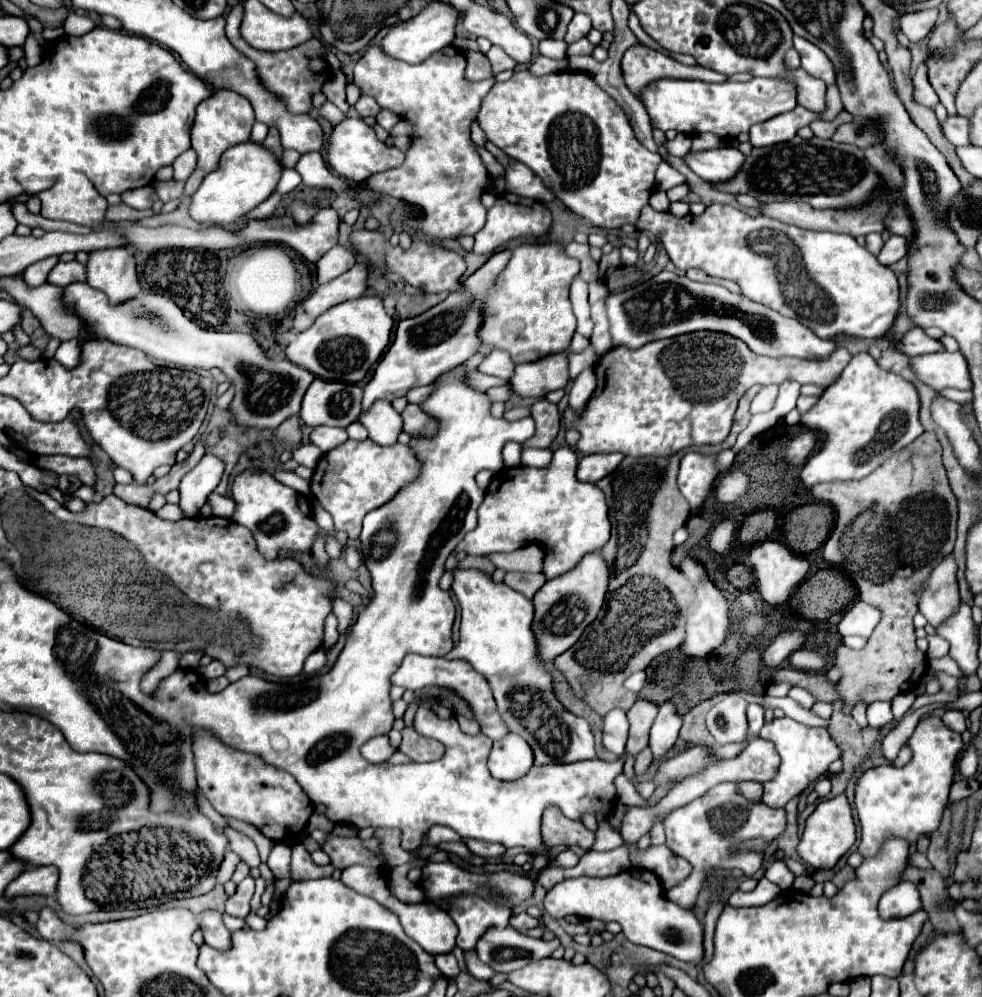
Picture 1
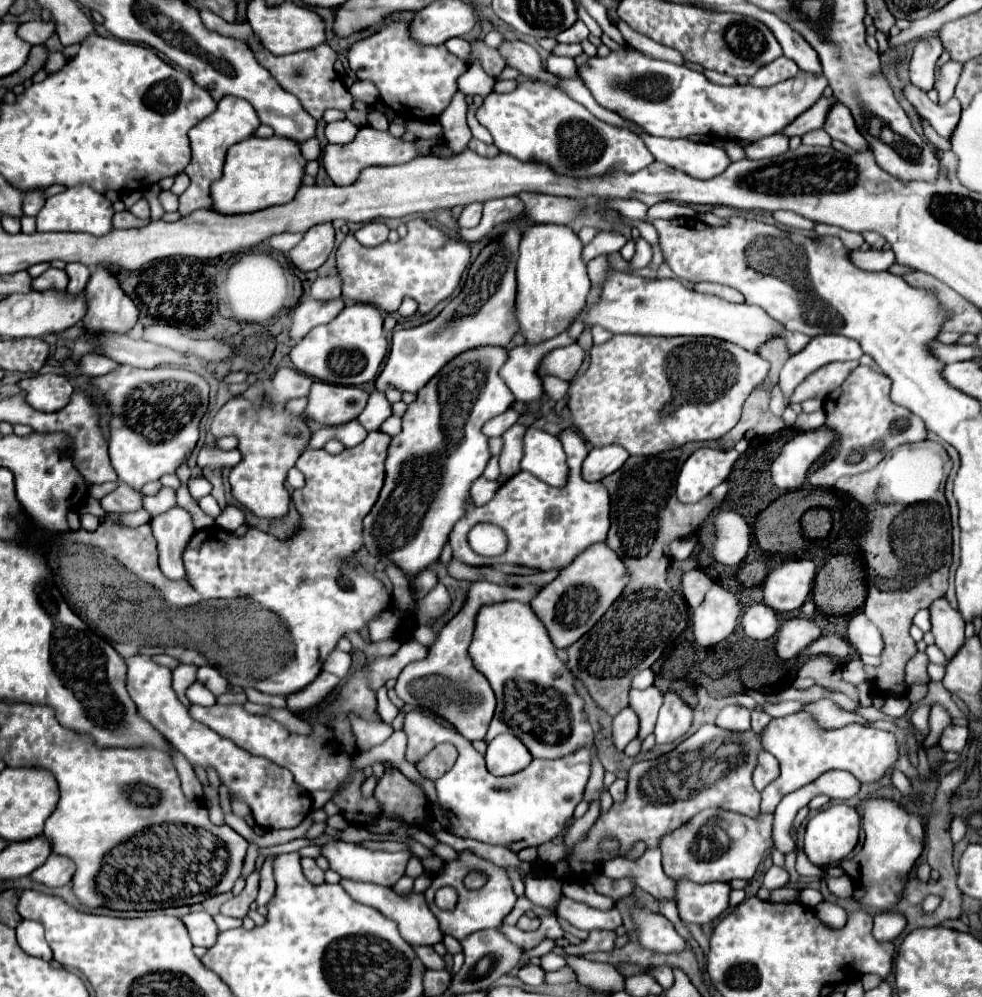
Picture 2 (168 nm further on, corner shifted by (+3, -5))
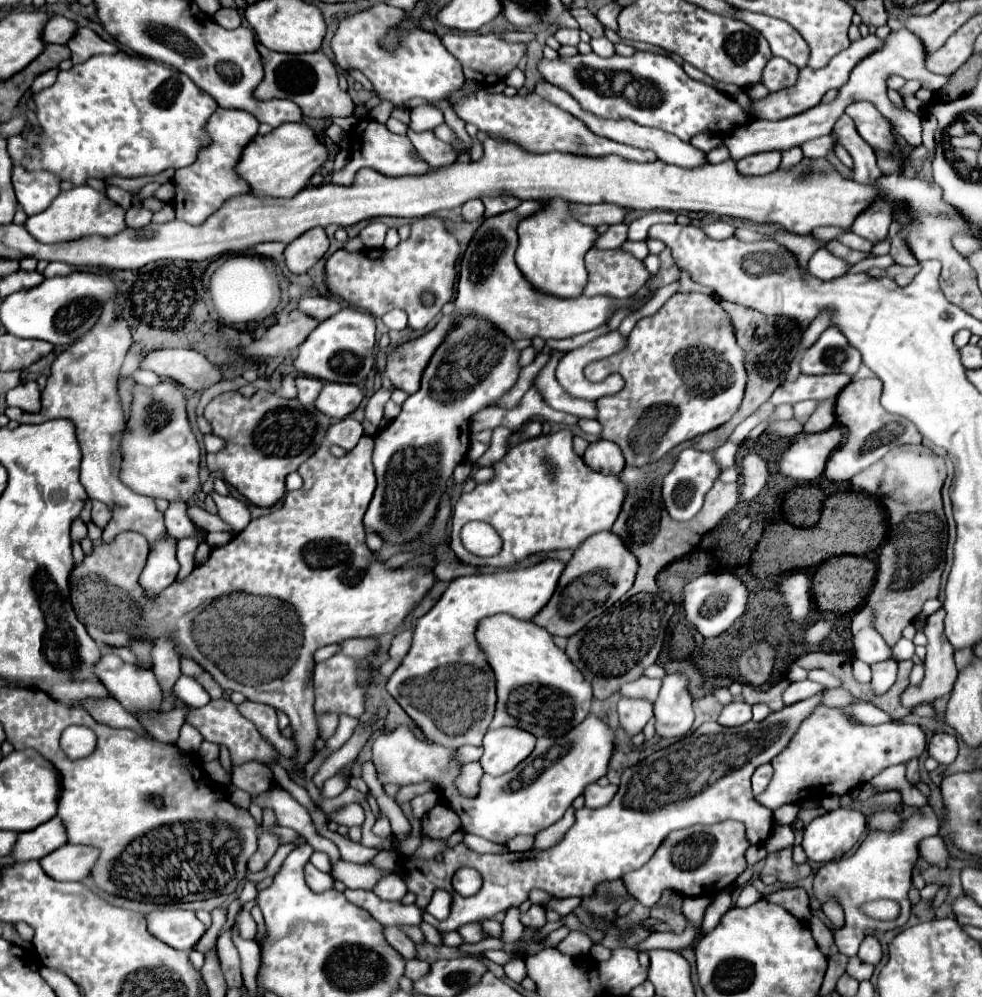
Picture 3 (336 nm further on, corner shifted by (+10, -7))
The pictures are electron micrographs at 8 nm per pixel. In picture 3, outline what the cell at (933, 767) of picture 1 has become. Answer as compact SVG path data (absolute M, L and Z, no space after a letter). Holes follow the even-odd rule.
M930 805L921 808L921 813L913 815L905 820L903 827L895 833L869 833L855 855L839 861L825 863L817 873L813 881L813 893L819 899L819 903L825 903L827 899L837 899L839 905L845 911L845 927L841 931L835 931L835 943L841 953L853 957L857 955L857 949L861 941L867 935L873 935L877 931L891 931L897 927L903 927L911 915L911 903L907 899L907 893L911 889L911 869L913 863L919 859L917 843L923 837L937 835L939 821ZM875 899L893 899L901 905L901 915L897 921L881 923L871 921L869 917L861 915L859 905Z

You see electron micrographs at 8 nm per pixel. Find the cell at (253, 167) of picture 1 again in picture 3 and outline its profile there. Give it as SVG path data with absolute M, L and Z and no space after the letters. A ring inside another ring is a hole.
M285 123L285 125L275 127L267 135L257 135L245 147L243 159L239 161L237 171L247 183L251 183L253 195L257 195L257 197L293 197L309 183L309 179L323 167L323 163L327 159L329 159L329 149L319 141L315 131L307 123Z

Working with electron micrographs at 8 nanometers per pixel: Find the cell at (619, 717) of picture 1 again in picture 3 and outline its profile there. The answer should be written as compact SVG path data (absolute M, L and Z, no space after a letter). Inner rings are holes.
M623 697L617 705L619 711L619 721L621 727L633 737L637 735L645 723L653 717L653 703L645 701L645 699L631 699L631 697Z

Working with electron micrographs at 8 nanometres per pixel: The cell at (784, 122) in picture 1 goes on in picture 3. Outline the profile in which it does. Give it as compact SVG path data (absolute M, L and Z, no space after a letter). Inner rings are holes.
M779 151L755 153L755 155L749 155L741 161L737 161L737 169L739 169L739 173L745 173L745 175L765 175L765 173L771 173L773 169L777 169L779 161L781 161Z

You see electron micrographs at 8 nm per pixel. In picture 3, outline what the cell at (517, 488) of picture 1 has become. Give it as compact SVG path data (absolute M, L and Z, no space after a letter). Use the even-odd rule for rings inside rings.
M563 429L559 433L541 435L537 439L525 441L515 445L505 453L497 465L493 465L495 475L487 483L479 483L471 493L461 493L455 511L453 511L453 533L451 533L451 549L455 555L469 565L491 565L491 567L511 567L517 561L525 559L527 555L541 553L541 551L555 551L555 549L577 549L587 537L591 537L597 531L605 531L613 527L613 521L621 513L621 505L625 501L625 483L617 475L605 475L595 469L589 469L585 465L583 457L579 457L573 451L571 443L571 431ZM469 521L485 521L491 523L491 527L499 533L503 547L493 557L477 557L469 553L461 543L461 527Z

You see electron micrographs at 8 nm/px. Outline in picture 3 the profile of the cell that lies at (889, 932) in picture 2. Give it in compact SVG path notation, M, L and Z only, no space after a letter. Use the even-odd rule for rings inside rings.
M865 937L865 941L861 943L861 949L859 949L859 955L857 955L863 963L869 963L869 965L877 965L881 961L881 945L875 937Z

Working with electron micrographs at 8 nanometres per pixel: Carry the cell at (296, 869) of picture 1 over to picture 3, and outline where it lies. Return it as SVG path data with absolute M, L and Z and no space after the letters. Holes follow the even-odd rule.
M311 863L305 865L305 879L307 879L307 885L311 887L311 891L315 891L315 893L333 889L333 877L329 873L315 869Z

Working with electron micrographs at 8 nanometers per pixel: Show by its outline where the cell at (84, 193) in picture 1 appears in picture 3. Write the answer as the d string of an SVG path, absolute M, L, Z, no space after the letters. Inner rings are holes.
M79 185L73 187L71 191L59 193L43 213L27 217L25 229L41 243L63 243L88 235L113 237L121 233L121 229L127 229L127 225L125 225L125 211L121 209L121 205L111 201L103 191L97 191L89 185Z

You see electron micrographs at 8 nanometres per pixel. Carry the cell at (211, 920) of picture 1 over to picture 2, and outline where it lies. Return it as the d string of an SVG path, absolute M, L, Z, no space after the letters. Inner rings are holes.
M200 911L200 913L188 913L182 917L184 925L188 927L188 933L190 933L190 939L194 945L202 945L202 947L212 947L220 935L212 915Z

